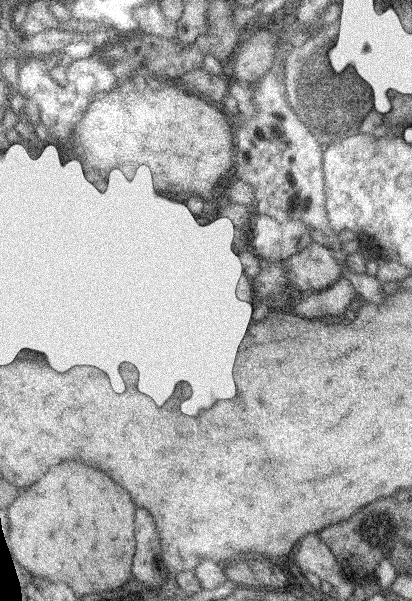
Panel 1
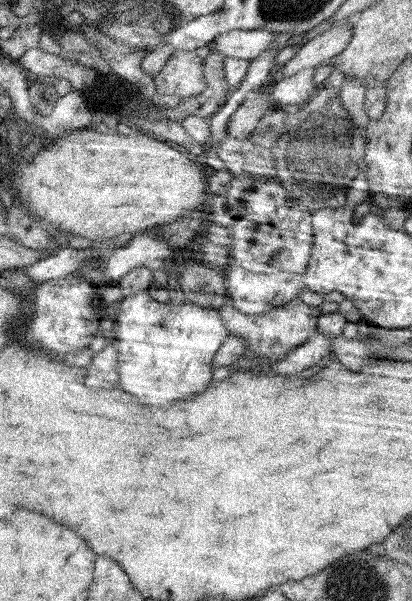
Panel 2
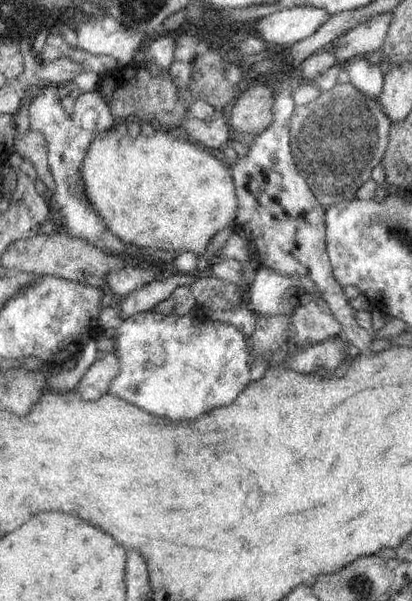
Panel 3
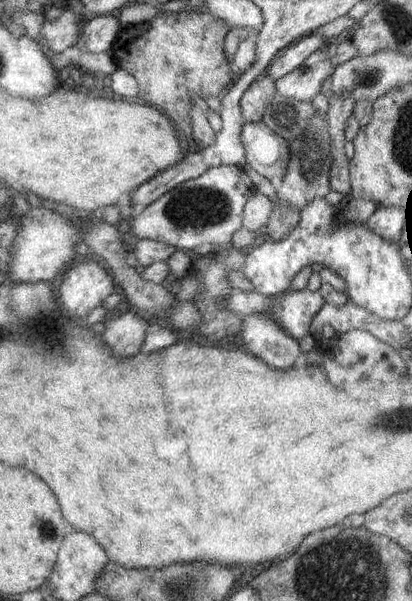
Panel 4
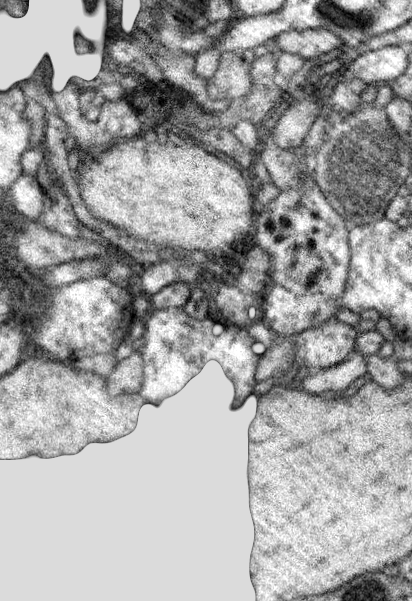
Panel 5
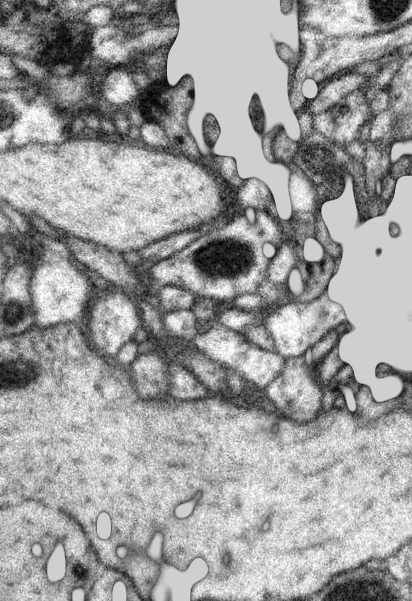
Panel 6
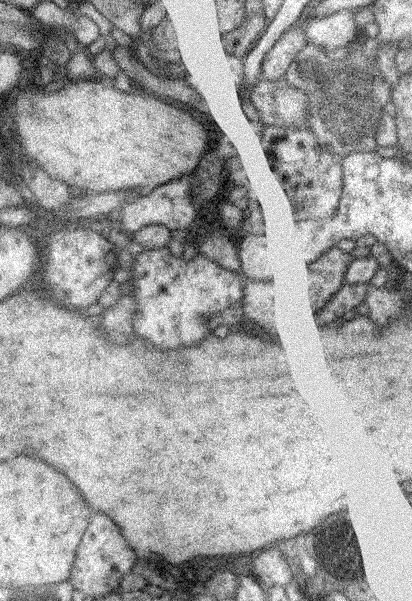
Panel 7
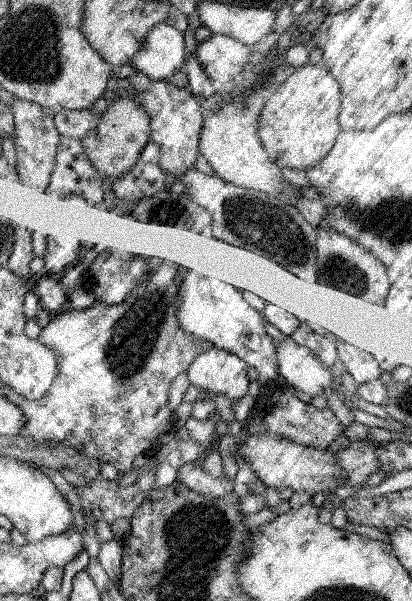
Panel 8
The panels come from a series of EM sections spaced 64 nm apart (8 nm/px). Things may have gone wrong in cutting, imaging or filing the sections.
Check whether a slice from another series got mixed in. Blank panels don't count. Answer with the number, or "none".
8

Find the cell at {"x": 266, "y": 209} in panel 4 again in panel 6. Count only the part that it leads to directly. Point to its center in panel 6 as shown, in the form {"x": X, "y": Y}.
{"x": 280, "y": 272}

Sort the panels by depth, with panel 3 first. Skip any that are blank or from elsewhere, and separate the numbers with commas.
3, 1, 5, 2, 7, 6, 4

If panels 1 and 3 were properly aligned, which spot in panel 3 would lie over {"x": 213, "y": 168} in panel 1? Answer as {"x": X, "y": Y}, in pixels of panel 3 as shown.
{"x": 208, "y": 224}

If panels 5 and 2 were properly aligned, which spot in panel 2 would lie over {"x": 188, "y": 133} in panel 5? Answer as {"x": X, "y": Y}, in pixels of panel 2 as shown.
{"x": 138, "y": 123}

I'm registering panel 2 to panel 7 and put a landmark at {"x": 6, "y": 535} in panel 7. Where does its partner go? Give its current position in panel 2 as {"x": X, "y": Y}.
{"x": 12, "y": 589}

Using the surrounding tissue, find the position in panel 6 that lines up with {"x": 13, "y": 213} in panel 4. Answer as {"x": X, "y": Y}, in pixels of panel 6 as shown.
{"x": 37, "y": 251}

